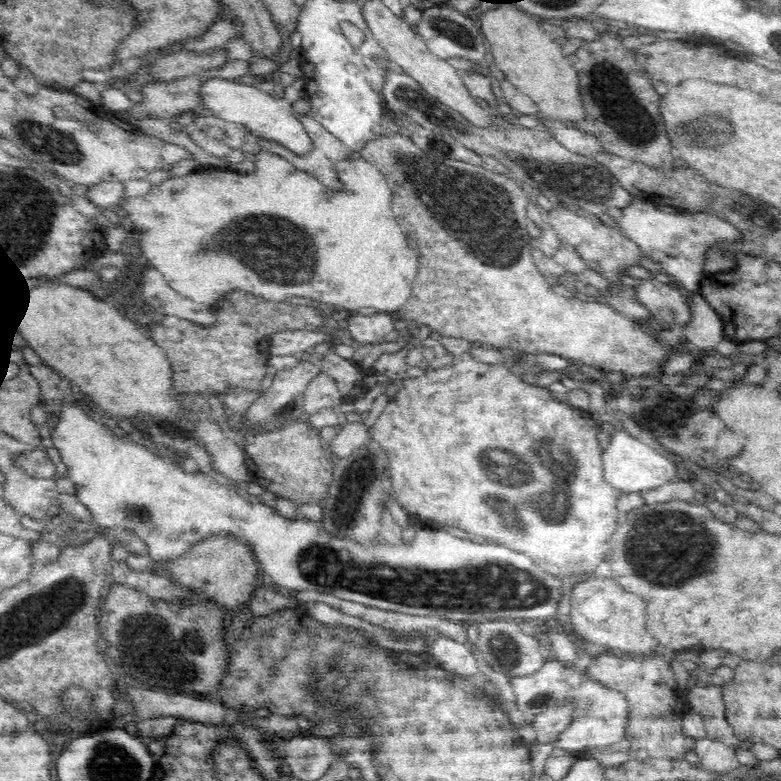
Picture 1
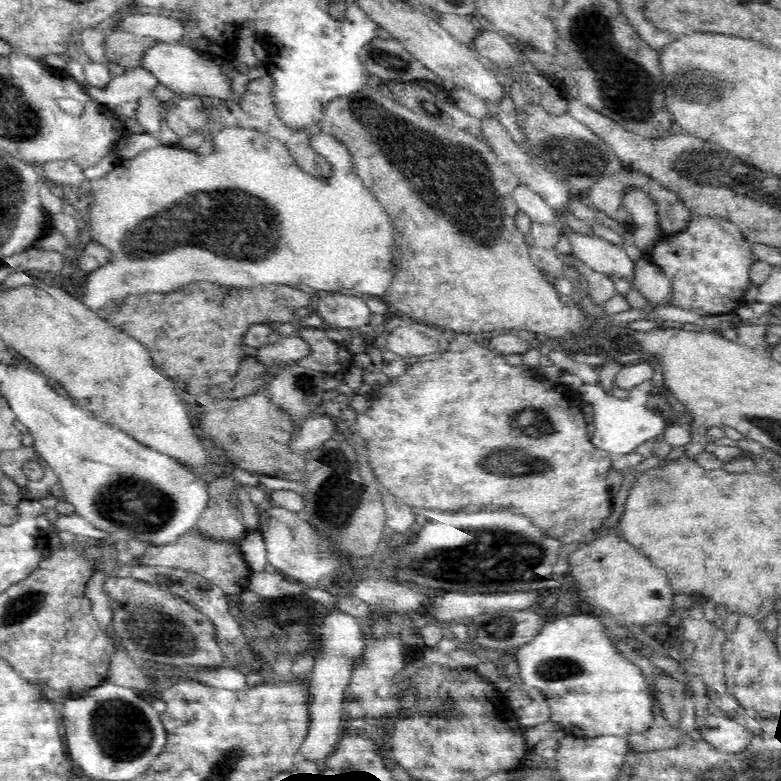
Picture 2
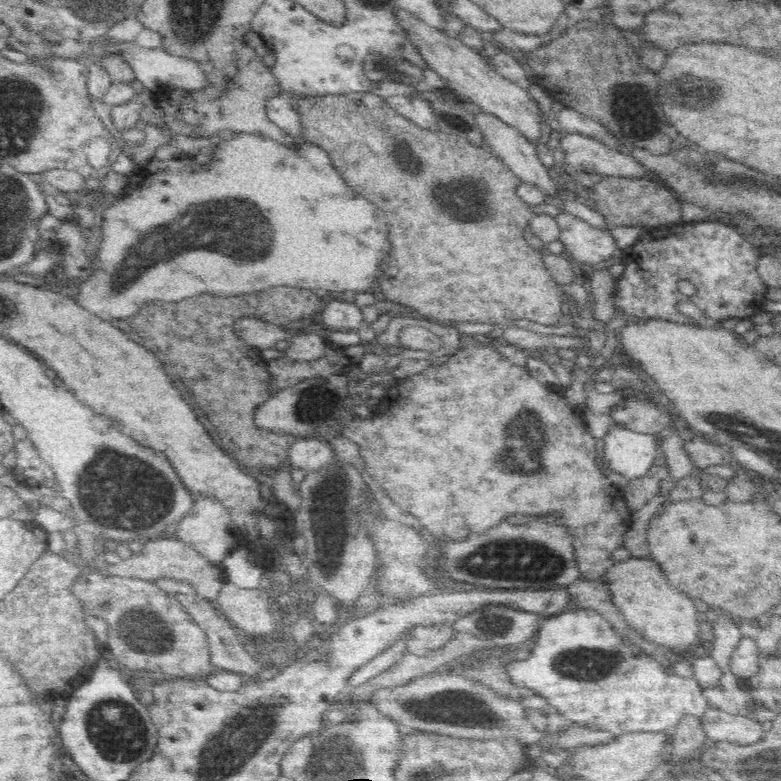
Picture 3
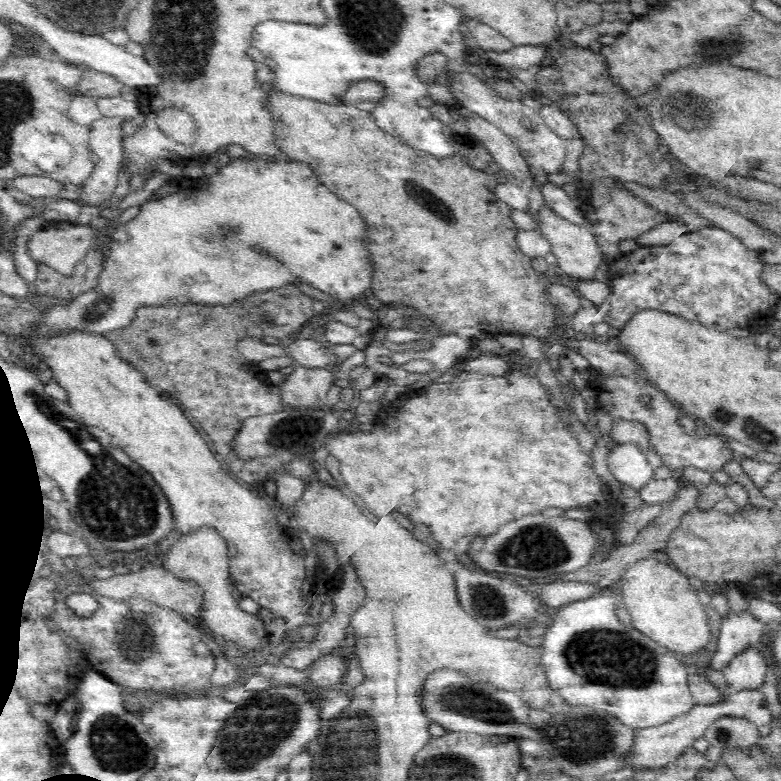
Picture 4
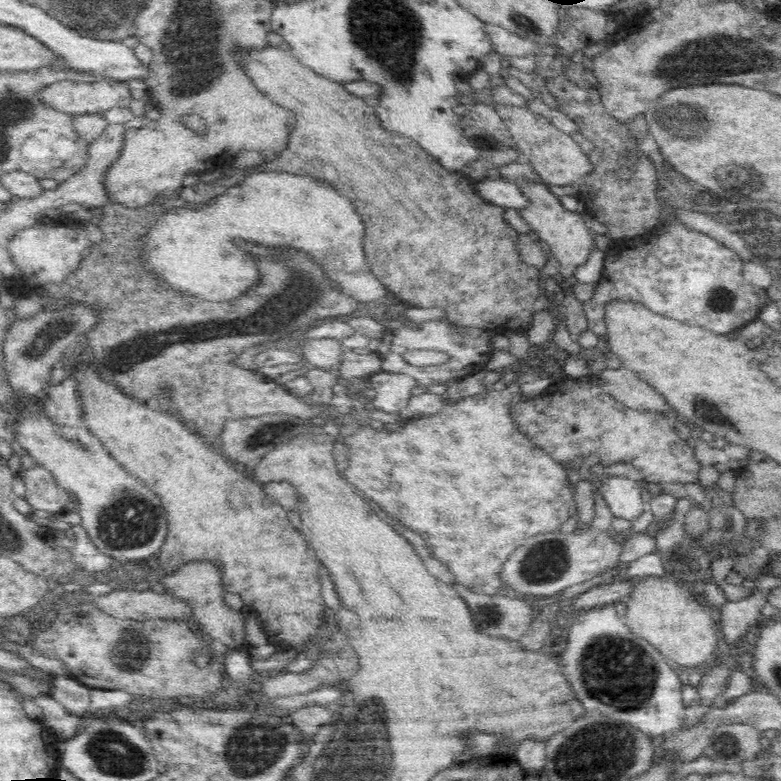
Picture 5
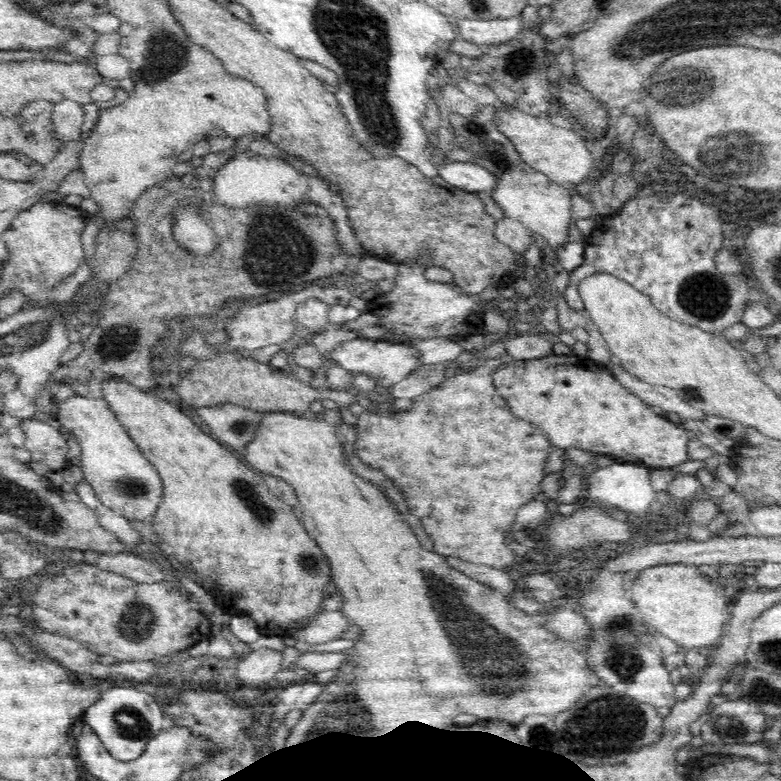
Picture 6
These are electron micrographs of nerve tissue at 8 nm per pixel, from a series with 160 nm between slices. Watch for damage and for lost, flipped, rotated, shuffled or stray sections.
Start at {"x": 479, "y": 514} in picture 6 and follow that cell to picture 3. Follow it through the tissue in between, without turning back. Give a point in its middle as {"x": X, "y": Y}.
{"x": 460, "y": 448}

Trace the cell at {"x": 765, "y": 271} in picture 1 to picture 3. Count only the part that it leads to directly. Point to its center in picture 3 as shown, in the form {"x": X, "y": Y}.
{"x": 723, "y": 268}

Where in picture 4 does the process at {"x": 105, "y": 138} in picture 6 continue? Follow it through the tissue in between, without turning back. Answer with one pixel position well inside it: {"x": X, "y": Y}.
{"x": 195, "y": 26}

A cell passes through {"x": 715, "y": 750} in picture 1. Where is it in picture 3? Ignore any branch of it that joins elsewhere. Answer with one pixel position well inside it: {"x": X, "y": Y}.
{"x": 719, "y": 726}

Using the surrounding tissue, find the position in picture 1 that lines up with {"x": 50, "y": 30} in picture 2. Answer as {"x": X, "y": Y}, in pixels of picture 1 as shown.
{"x": 70, "y": 58}

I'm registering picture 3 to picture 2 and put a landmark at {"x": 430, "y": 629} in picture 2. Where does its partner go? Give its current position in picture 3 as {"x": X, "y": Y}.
{"x": 429, "y": 625}

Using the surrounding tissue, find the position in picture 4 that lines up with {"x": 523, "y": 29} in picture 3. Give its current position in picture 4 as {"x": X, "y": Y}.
{"x": 521, "y": 42}

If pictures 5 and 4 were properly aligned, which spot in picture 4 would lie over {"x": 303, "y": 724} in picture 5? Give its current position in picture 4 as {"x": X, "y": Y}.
{"x": 304, "y": 706}

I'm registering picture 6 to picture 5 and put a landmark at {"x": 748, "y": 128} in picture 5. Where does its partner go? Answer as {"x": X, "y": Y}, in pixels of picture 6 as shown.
{"x": 750, "y": 86}

